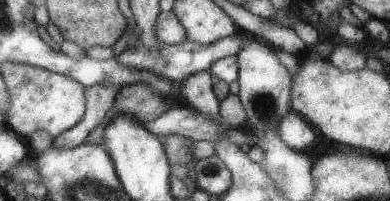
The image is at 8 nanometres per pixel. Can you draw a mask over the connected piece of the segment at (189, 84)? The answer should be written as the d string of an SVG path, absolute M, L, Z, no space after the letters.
M208 69L193 72L179 82L179 92L198 112L221 122L219 100L214 94L211 77Z

